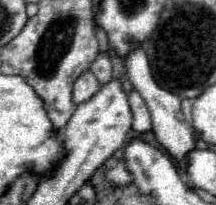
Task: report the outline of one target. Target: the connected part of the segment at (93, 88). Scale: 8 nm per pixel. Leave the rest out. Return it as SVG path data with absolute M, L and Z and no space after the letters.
M91 71L83 73L83 75L75 81L75 87L73 87L73 103L75 103L75 105L81 105L81 103L89 101L89 99L97 93L97 89L101 89L101 85L99 85L97 79L93 77L93 73L91 73Z

